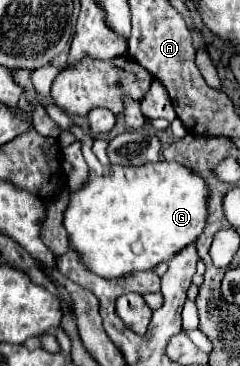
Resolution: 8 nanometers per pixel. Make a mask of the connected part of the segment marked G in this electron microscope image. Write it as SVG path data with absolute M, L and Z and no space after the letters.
M56 105L47 106L47 113L61 128L72 133L82 146L82 153L91 168L89 184L71 196L69 208L65 212L65 228L69 232L69 242L75 252L81 254L83 264L103 276L103 278L119 278L133 270L153 270L157 264L171 260L179 250L187 244L193 244L197 236L207 226L207 208L209 208L209 188L207 182L195 172L187 170L179 162L151 162L145 166L101 166L93 156L94 139L77 125Z

